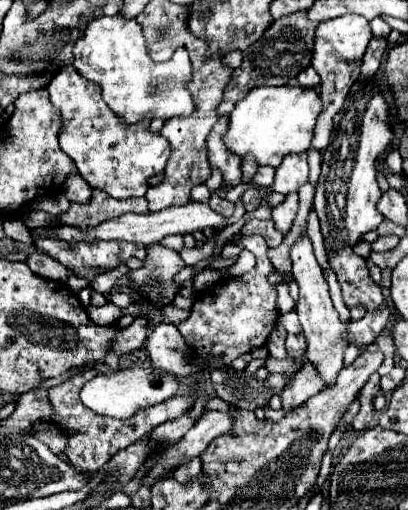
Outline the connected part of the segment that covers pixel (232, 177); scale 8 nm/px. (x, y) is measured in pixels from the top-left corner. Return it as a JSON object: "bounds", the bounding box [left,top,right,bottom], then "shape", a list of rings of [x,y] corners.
{"bounds":[208,115,242,187],"shape":[[[228,115],[218,117],[218,123],[214,125],[214,129],[208,135],[208,159],[212,167],[218,167],[224,175],[224,185],[226,187],[234,187],[240,183],[242,179],[242,171],[240,171],[240,159],[238,155],[234,155],[226,143],[222,143],[222,135],[226,133],[226,127],[230,123]]]}

